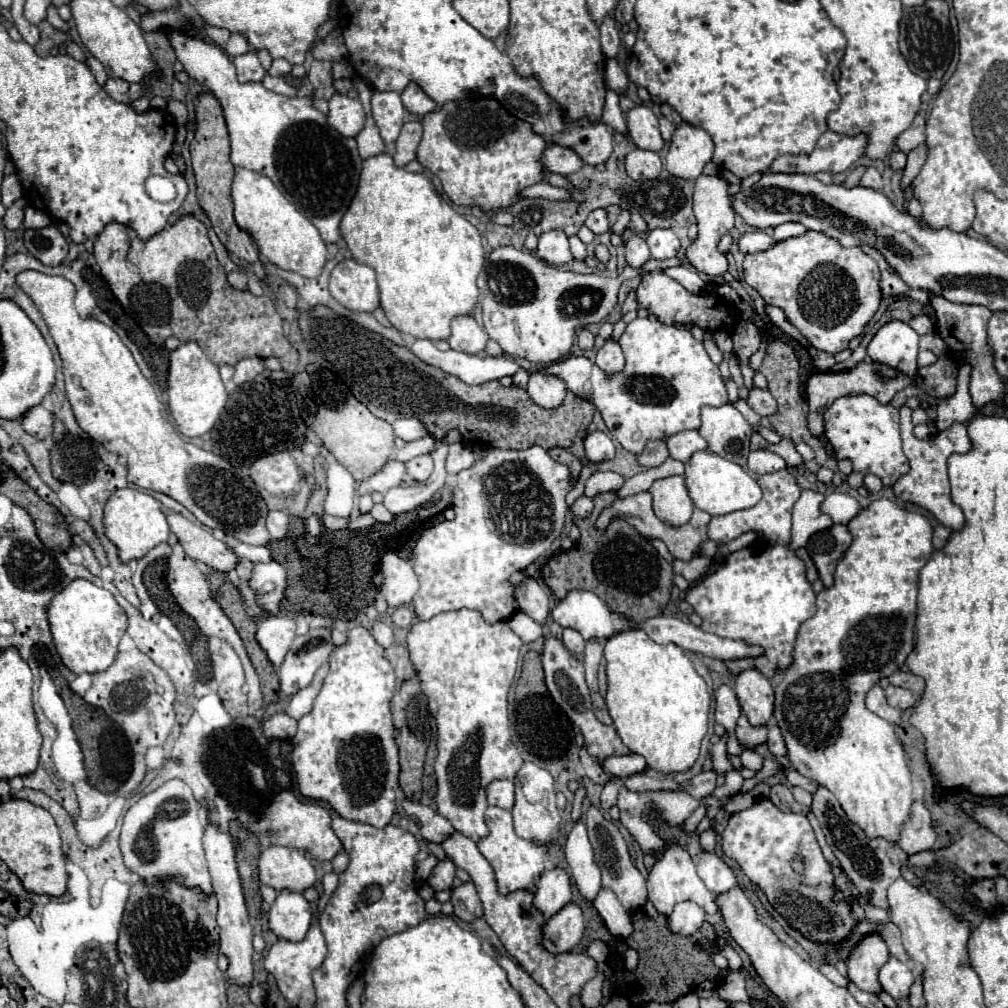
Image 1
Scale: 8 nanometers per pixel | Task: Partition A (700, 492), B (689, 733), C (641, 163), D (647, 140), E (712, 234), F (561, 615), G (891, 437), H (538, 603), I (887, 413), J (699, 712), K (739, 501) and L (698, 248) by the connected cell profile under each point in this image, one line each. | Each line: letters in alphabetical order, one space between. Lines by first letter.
A K
B J
C
D
E L
F
G I
H

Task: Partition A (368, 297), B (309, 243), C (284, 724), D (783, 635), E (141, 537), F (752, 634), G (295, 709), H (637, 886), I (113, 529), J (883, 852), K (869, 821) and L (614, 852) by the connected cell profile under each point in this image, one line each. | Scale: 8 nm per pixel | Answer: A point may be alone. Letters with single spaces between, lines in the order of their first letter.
A
B
C
D F
E I
G
H L
J
K

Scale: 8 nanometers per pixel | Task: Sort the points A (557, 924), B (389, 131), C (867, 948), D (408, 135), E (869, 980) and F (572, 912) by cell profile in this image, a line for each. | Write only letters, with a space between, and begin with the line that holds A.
A F
B
C E
D

